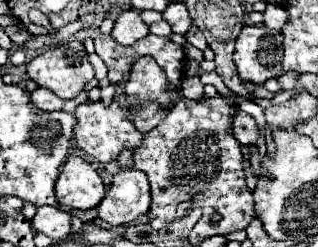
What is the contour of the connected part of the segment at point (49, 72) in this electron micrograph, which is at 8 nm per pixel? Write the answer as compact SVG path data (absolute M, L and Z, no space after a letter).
M72 41L72 43L64 43L58 47L48 47L44 49L38 57L34 57L28 63L28 77L38 85L38 87L46 87L52 93L56 93L62 99L72 99L76 97L84 85L94 77L94 67L88 61L88 53L84 49L84 43L80 41Z

